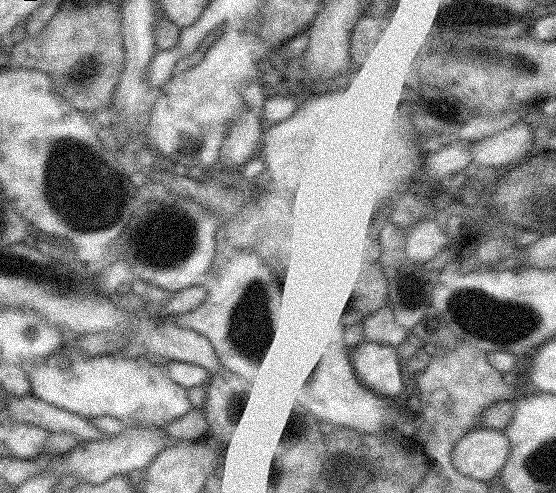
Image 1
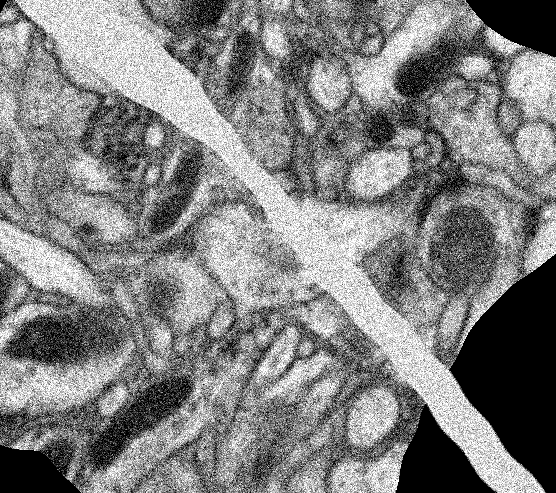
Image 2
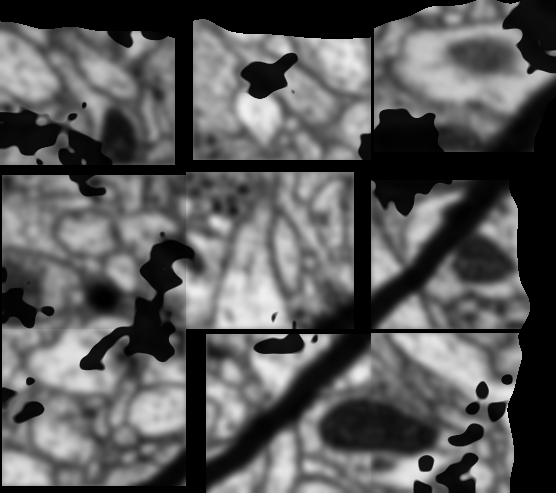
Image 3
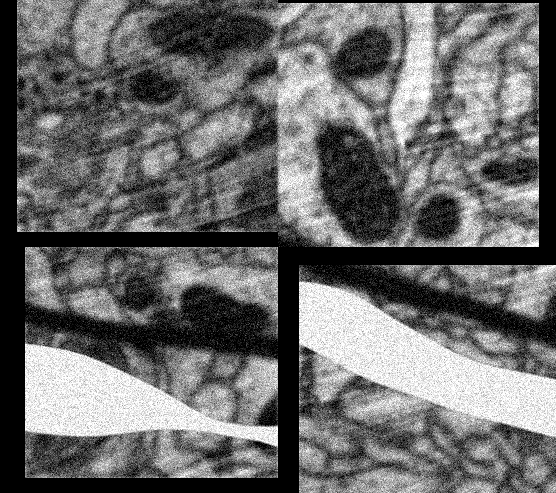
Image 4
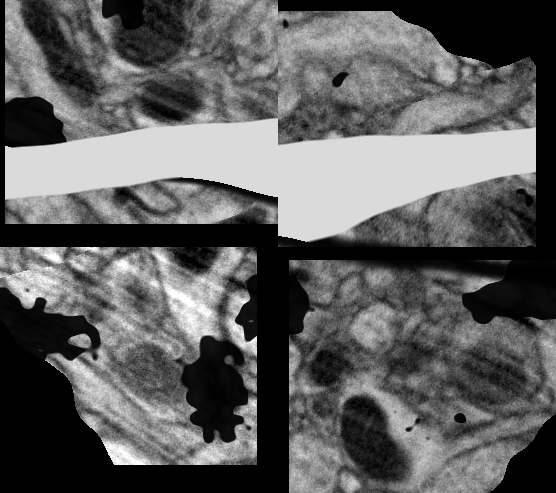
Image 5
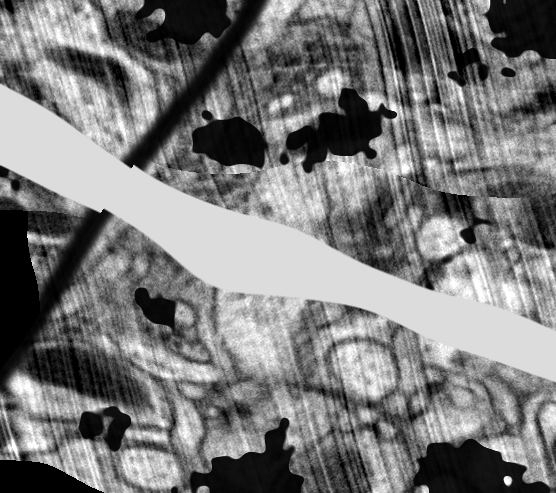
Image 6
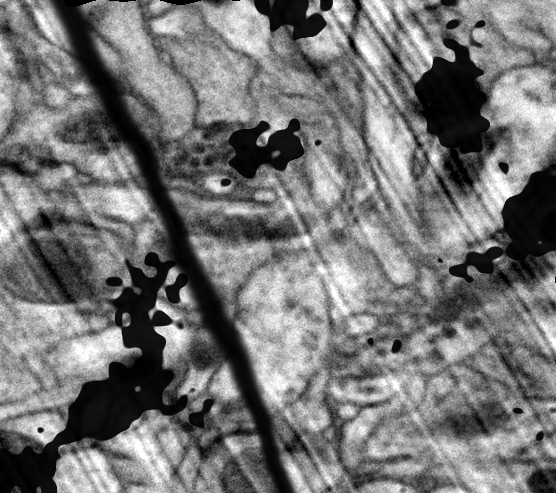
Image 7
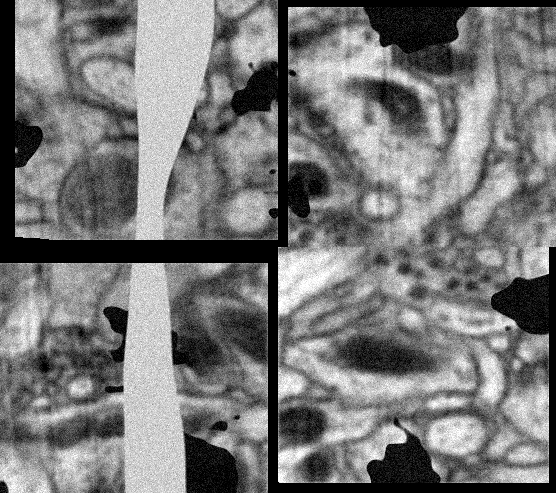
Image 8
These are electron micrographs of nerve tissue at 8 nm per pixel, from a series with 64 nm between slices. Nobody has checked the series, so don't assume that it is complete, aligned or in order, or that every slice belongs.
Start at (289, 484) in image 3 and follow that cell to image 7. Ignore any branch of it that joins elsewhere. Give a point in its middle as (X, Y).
(355, 431)

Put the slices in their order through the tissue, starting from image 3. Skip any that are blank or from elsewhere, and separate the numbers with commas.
3, 6, 8, 7, 2, 4, 5, 1

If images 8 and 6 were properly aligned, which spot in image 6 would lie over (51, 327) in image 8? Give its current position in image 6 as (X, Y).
(300, 18)

